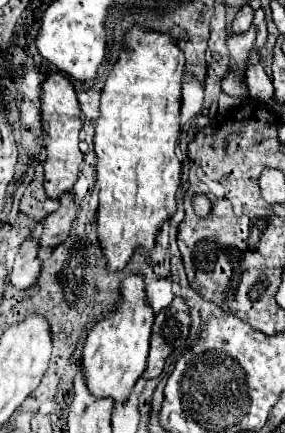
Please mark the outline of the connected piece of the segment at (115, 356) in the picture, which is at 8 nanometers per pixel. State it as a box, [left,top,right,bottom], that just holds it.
[81,277,153,403]

